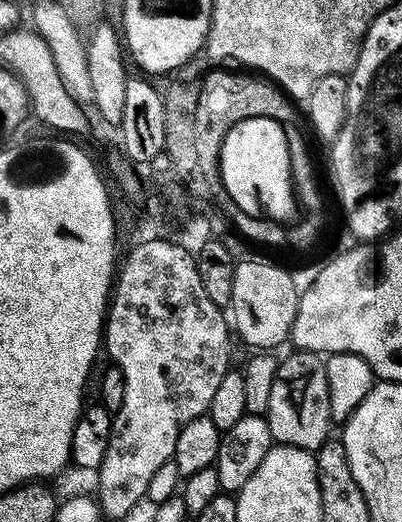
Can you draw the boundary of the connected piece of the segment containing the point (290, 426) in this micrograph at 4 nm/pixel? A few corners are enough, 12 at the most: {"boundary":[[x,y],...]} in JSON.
{"boundary":[[280,360],[266,419],[276,444],[330,439],[328,365]]}

